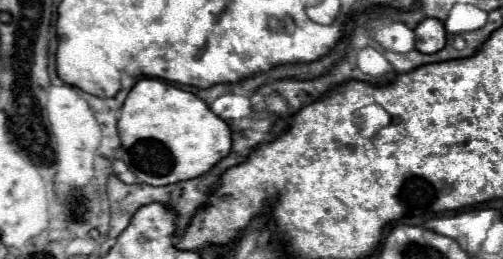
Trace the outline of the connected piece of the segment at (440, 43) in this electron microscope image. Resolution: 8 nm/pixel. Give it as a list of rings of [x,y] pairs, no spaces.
[[[423,19],[417,29],[417,45],[415,49],[421,53],[437,53],[447,43],[447,31],[439,19]]]

